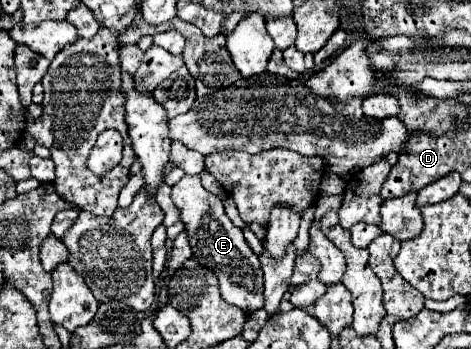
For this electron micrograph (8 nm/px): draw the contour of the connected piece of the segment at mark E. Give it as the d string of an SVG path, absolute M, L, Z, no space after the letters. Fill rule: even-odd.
M184 175L172 187L172 201L180 209L180 221L186 227L194 259L218 277L222 299L230 305L240 307L244 313L260 309L264 289L260 259L248 247L242 229L238 229L226 215L222 201L202 187L200 175Z

